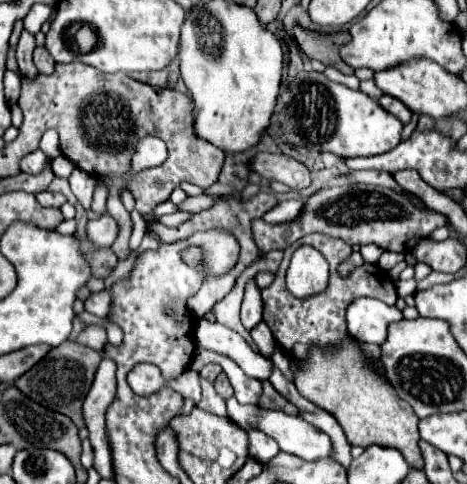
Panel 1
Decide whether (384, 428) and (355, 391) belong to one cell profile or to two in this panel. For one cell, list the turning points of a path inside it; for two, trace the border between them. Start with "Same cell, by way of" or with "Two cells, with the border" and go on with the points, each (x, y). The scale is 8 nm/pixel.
Same cell, by way of (378, 406)

